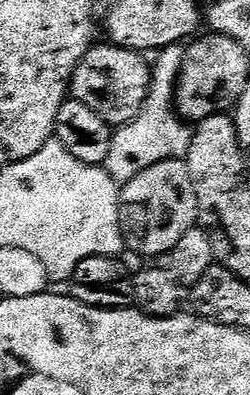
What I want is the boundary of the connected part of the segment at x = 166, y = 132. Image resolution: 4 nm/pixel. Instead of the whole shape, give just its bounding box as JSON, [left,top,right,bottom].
[104,45,192,184]

